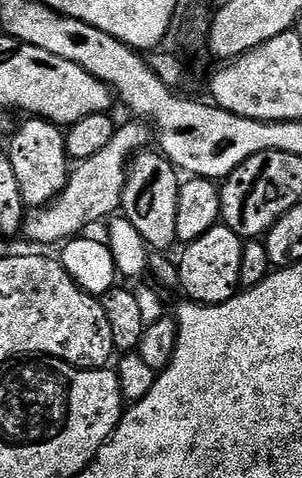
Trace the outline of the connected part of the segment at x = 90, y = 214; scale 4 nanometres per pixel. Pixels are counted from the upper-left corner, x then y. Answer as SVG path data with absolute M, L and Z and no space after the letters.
M129 119L125 126L122 124L115 131L111 143L103 147L103 151L98 151L95 155L91 155L91 159L80 162L70 172L67 187L63 187L56 201L44 207L34 208L26 216L24 236L29 236L37 245L57 247L68 241L70 237L84 234L88 230L85 229L88 225L112 218L121 208L121 196L125 190L130 160L138 153L148 150L154 141L154 130L146 122Z

